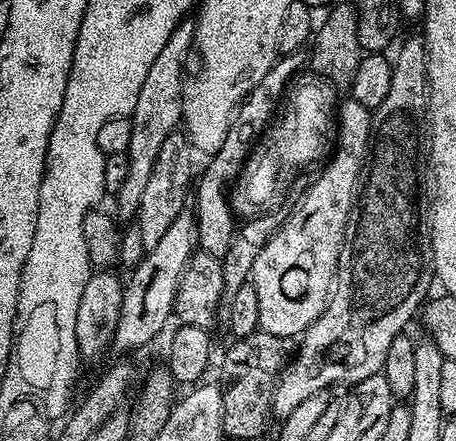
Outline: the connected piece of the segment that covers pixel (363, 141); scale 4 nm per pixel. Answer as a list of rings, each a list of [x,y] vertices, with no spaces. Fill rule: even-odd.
[[[352,98],[340,101],[336,115],[336,143],[321,177],[305,192],[273,237],[259,250],[251,283],[259,294],[260,331],[276,336],[300,337],[323,314],[335,287],[337,263],[345,227],[357,195],[361,166],[369,152],[370,109]]]

